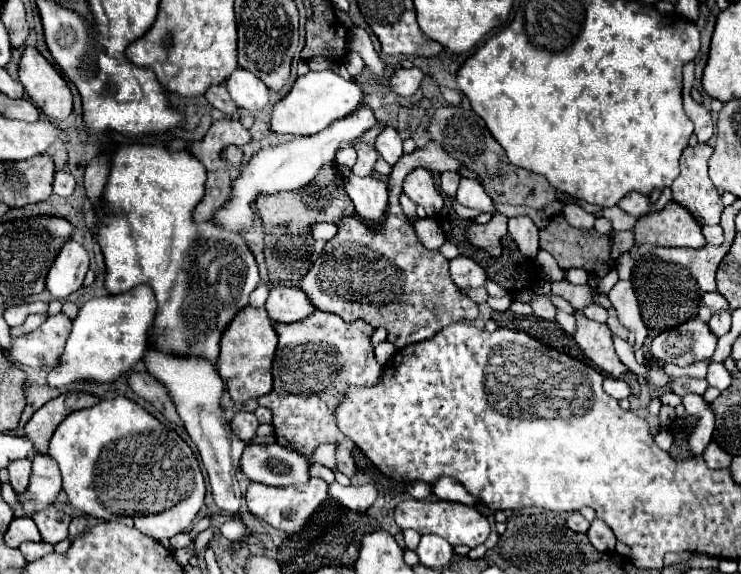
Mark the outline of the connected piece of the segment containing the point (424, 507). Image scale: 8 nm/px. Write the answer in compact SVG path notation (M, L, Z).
M434 499L434 501L404 501L396 507L394 519L402 529L414 529L420 535L426 535L426 533L440 535L450 545L468 545L470 549L482 545L490 535L490 523L480 511L466 507L466 505L460 505L460 503L452 503L452 501L440 501L440 499Z

